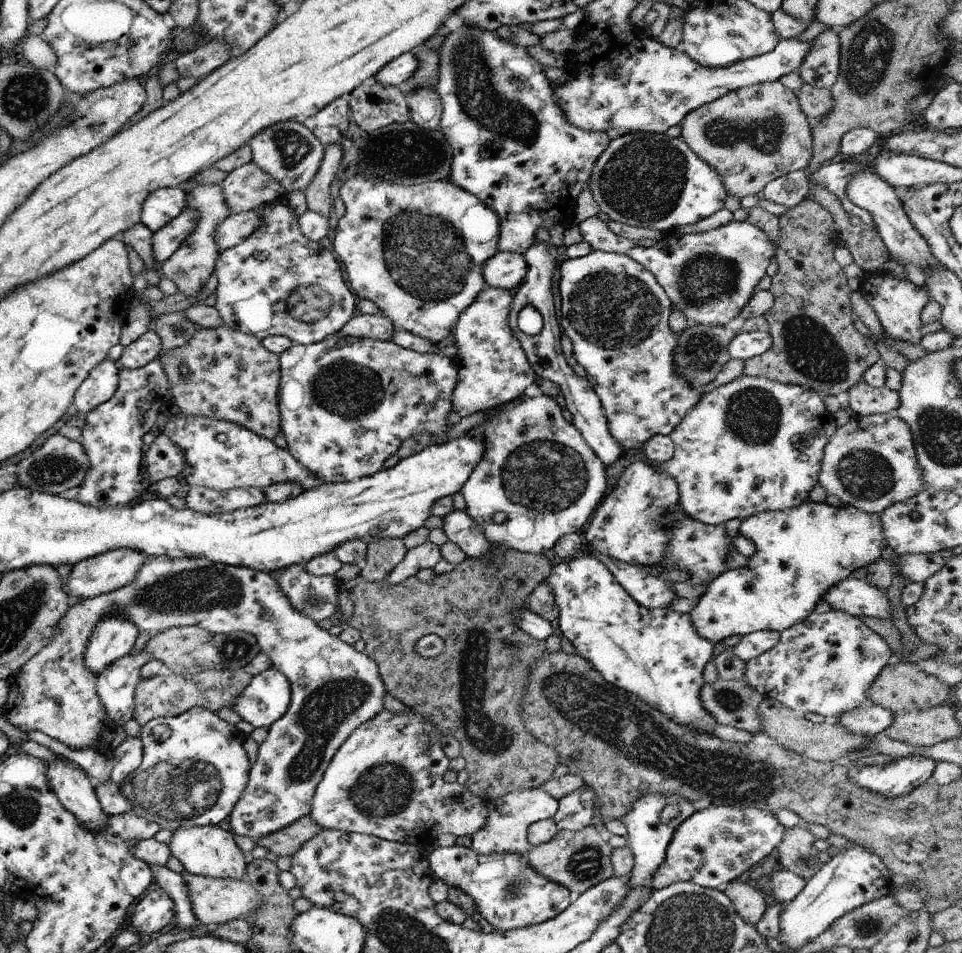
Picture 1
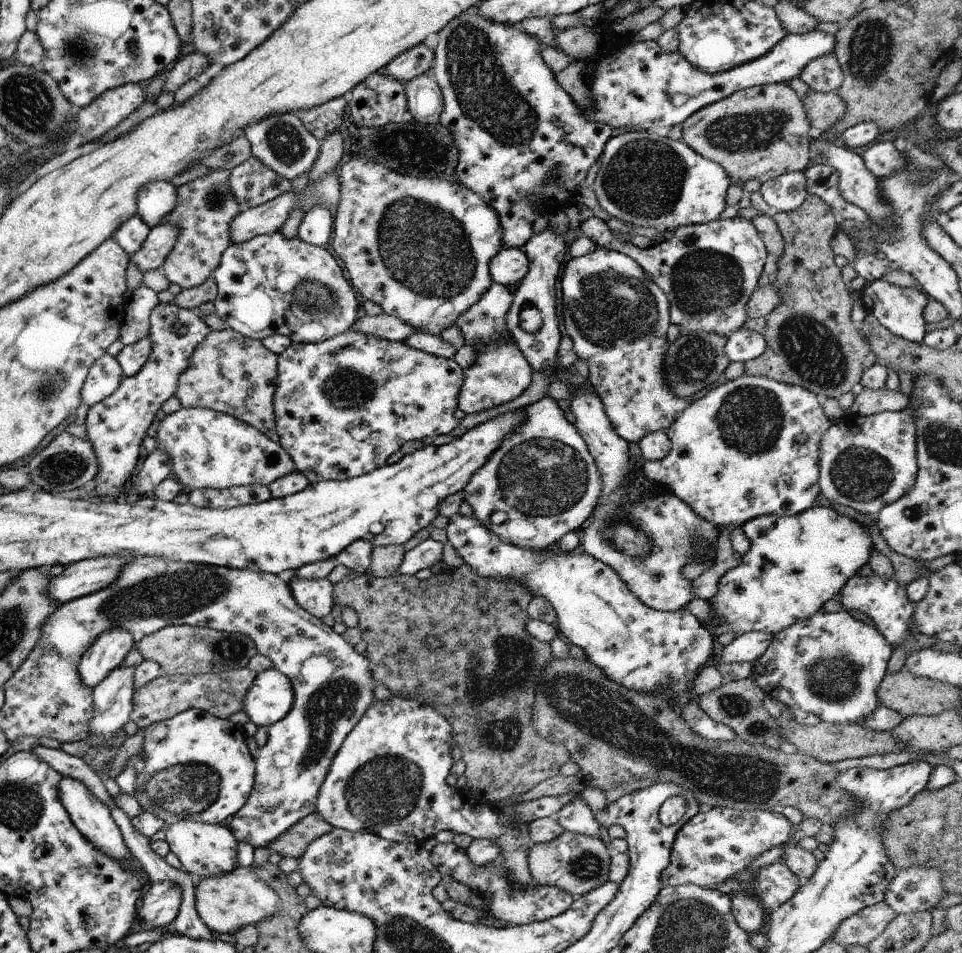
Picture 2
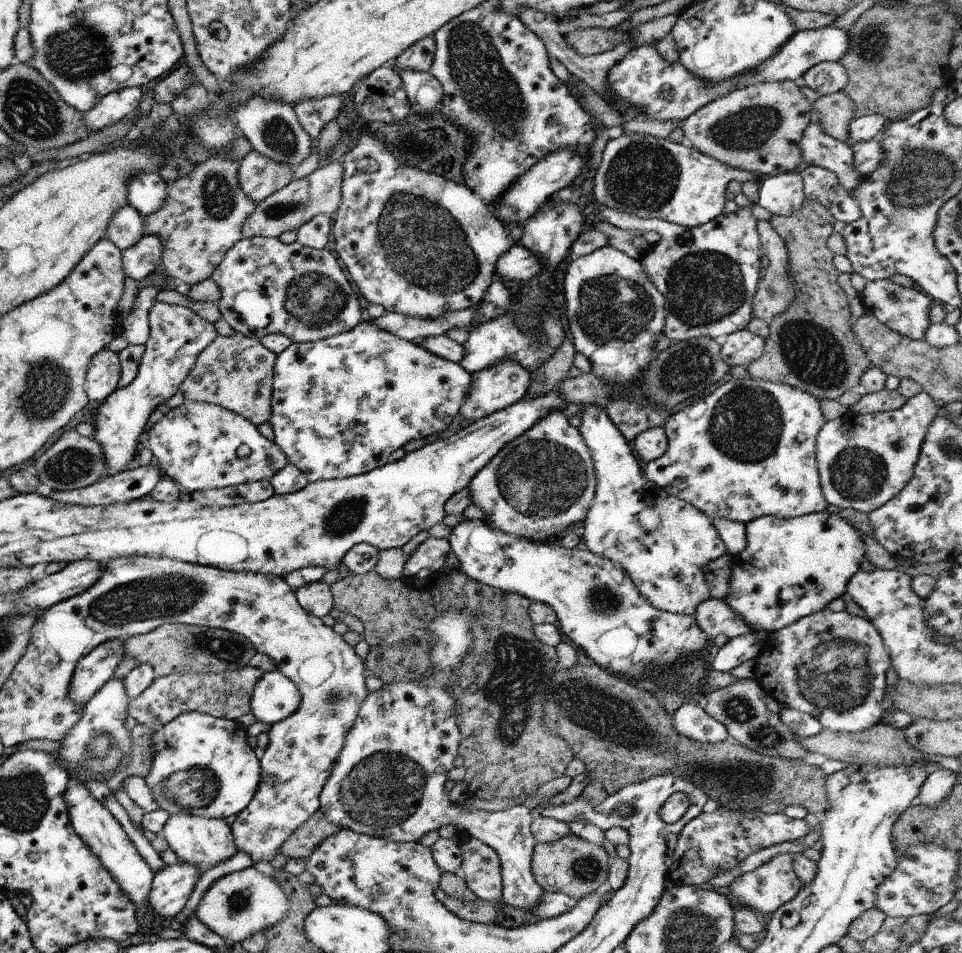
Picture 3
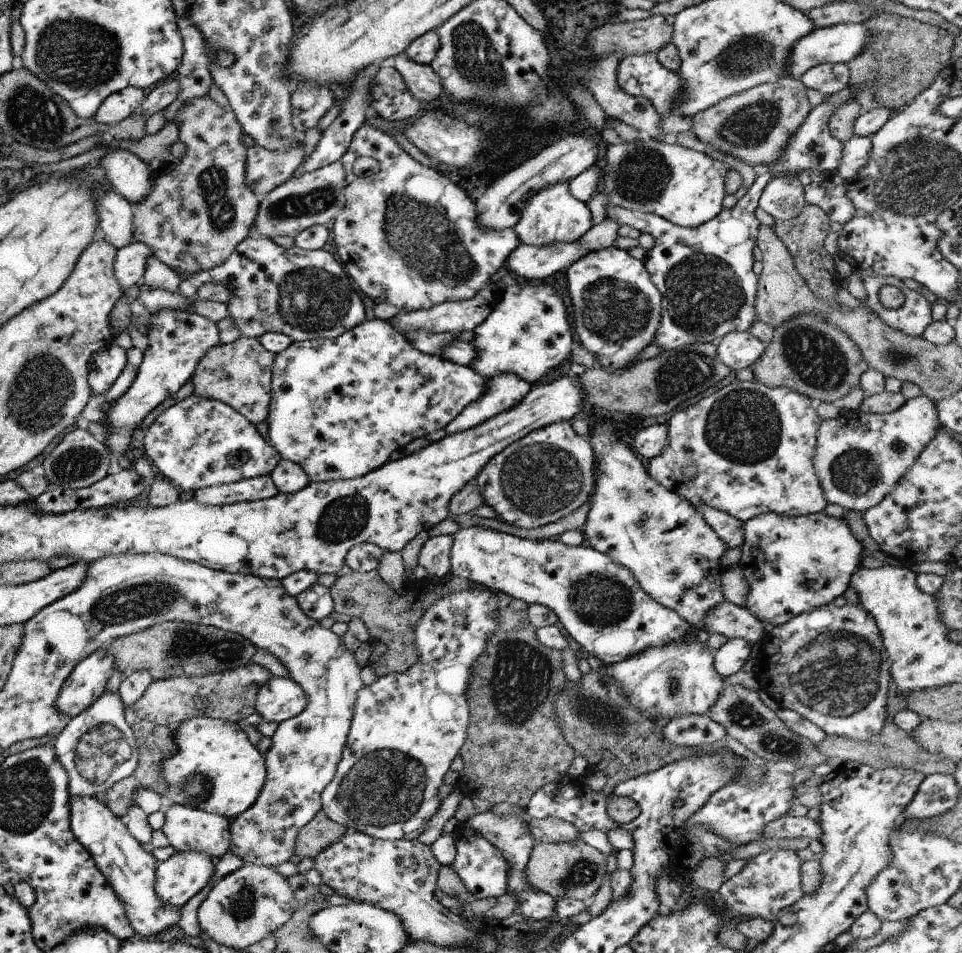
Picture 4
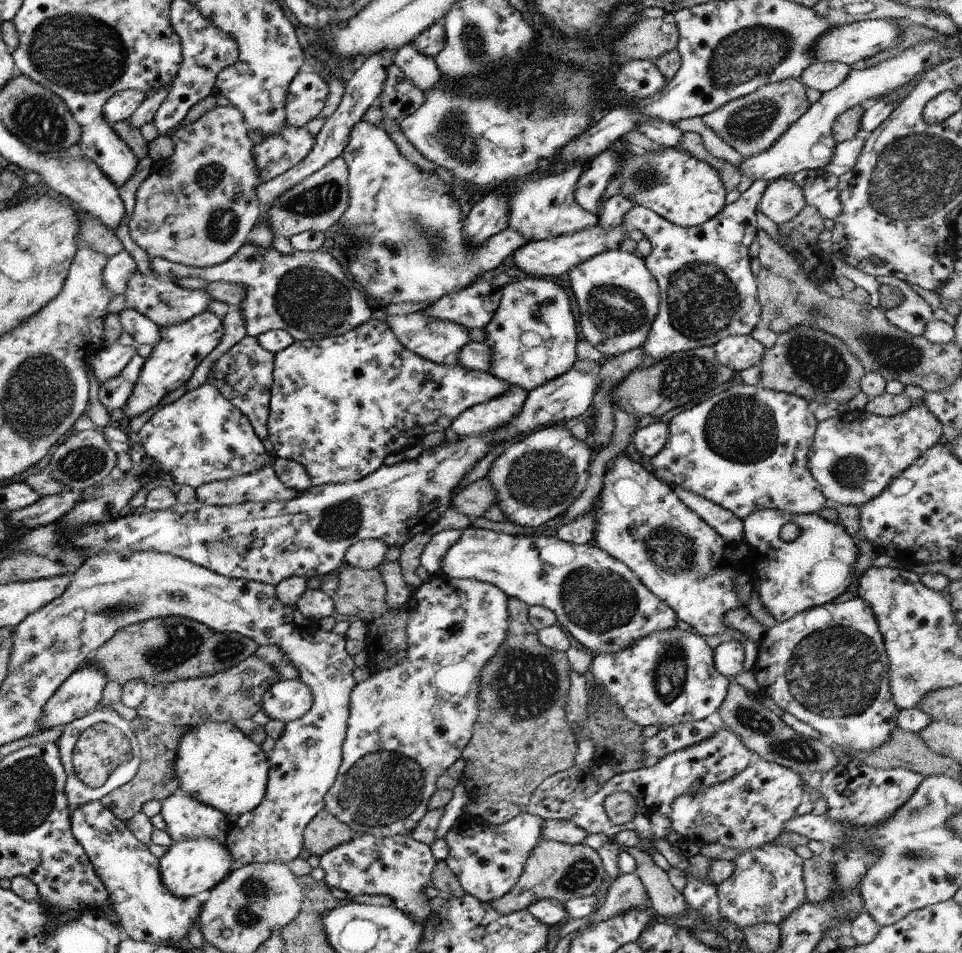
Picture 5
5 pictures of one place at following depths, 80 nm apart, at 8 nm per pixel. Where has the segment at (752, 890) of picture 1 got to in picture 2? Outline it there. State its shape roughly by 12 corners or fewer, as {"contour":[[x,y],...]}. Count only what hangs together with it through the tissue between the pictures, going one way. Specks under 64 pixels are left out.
{"contour":[[744,892],[730,895],[731,915],[747,934],[759,933],[763,910]]}

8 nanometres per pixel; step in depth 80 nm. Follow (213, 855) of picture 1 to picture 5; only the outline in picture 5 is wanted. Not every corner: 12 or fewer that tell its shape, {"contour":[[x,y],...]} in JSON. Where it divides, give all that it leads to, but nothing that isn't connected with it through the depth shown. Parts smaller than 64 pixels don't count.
{"contour":[[178,790],[160,801],[172,842],[209,838],[224,844],[229,821]]}

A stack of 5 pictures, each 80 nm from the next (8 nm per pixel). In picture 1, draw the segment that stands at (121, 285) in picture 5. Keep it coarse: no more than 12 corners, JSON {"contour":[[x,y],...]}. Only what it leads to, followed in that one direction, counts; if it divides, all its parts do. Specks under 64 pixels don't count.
{"contour":[[183,210],[151,234],[153,264],[161,264],[193,232],[195,210]]}

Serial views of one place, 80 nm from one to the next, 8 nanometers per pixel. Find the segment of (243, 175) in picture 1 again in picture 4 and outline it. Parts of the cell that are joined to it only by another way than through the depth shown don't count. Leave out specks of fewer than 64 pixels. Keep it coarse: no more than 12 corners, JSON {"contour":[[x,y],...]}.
{"contour":[[301,141],[277,152],[249,146],[245,182],[261,198],[304,159]]}

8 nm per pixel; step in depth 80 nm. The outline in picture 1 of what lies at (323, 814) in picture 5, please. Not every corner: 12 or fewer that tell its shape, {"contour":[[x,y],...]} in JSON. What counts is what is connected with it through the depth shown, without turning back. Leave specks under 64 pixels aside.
{"contour":[[306,815],[254,844],[291,857],[323,828]]}

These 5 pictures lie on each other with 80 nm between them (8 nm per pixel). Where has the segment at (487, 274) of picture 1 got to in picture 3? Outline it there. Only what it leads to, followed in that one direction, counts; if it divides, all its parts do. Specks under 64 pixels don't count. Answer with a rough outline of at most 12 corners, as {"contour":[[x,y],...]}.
{"contour":[[513,243],[494,266],[503,282],[529,282],[541,260]]}

